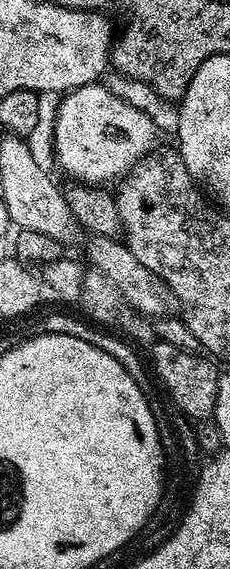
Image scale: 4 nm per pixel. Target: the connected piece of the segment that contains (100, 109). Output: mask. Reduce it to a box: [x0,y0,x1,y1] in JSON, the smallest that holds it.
[53,84,159,184]

